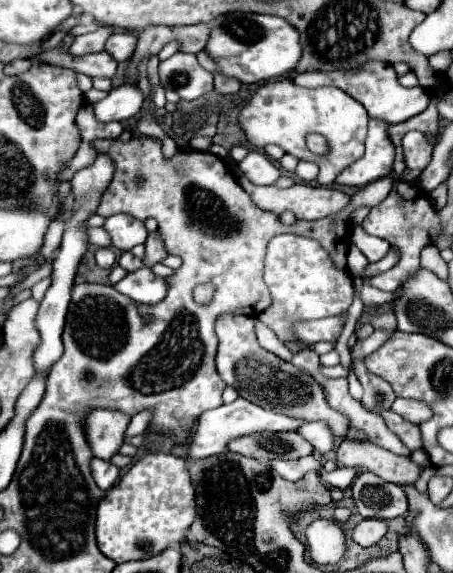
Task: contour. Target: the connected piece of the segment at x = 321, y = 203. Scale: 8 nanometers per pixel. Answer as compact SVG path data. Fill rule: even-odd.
M234 165L234 173L236 173L236 179L240 183L240 187L244 187L244 191L252 197L254 205L258 209L264 209L264 211L272 211L276 213L278 217L284 213L284 211L292 211L296 215L296 219L302 219L302 221L314 221L314 219L322 219L326 215L334 215L342 209L342 205L346 205L350 201L350 197L338 189L328 189L328 187L310 187L306 183L296 183L294 187L290 189L280 189L276 185L272 187L260 187L260 185L254 185L250 183L244 173L240 173L240 167Z

